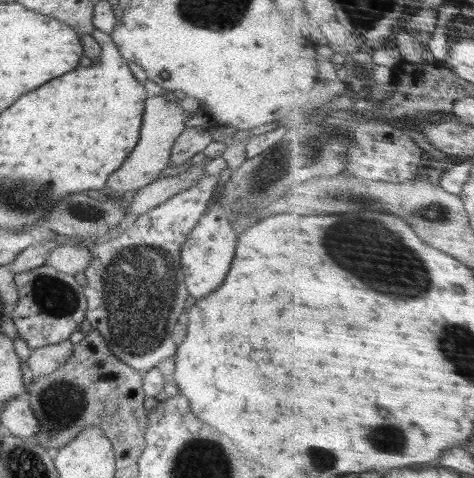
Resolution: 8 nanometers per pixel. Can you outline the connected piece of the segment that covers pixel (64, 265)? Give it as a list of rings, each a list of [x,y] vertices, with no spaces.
[[[60,244],[48,252],[45,264],[56,271],[75,276],[78,272],[88,269],[90,259],[92,253],[89,248]]]

